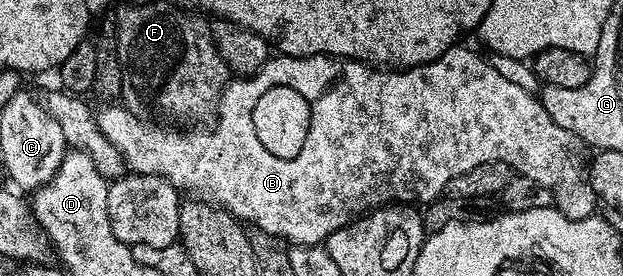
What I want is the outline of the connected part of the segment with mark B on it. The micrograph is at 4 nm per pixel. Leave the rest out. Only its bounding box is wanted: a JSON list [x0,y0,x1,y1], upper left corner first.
[96,45,596,247]

